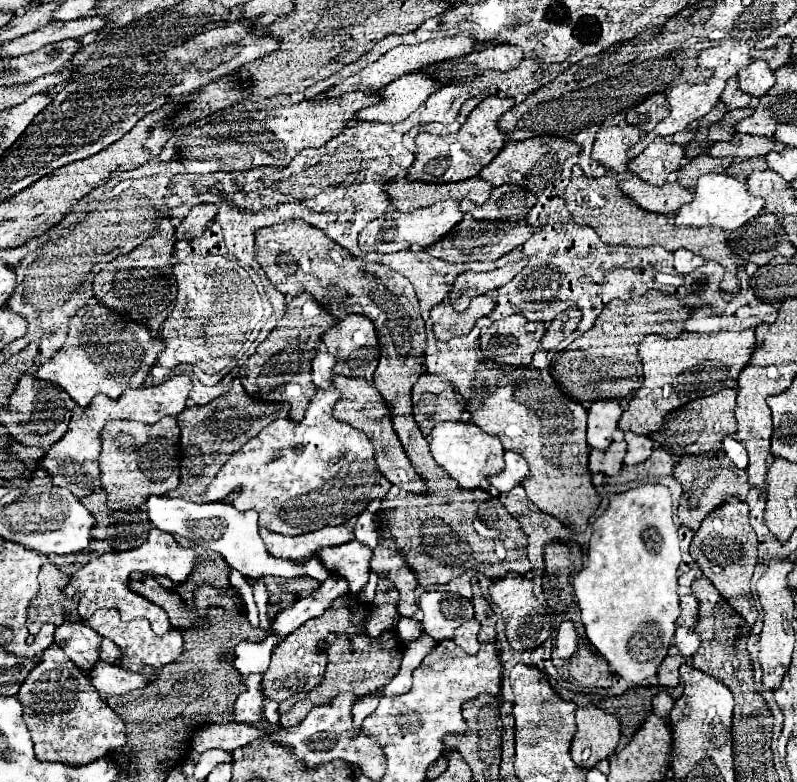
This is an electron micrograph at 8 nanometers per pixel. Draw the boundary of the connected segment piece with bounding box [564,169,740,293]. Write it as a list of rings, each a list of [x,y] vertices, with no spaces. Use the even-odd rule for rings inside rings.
[[[580,169],[574,171],[570,177],[570,185],[564,191],[566,205],[580,225],[590,225],[604,243],[620,243],[628,247],[650,247],[650,245],[662,245],[668,251],[676,249],[688,249],[704,259],[712,259],[720,263],[726,269],[726,279],[730,277],[730,287],[720,287],[722,291],[738,291],[738,281],[736,281],[736,271],[738,271],[738,261],[734,253],[726,245],[724,231],[718,227],[680,227],[674,223],[672,217],[668,215],[658,215],[658,213],[648,213],[640,211],[638,205],[632,203],[626,195],[620,195],[620,189],[616,187],[618,181],[612,177],[598,177],[598,179],[588,179],[582,175]],[[734,275],[734,277],[732,277]]]

